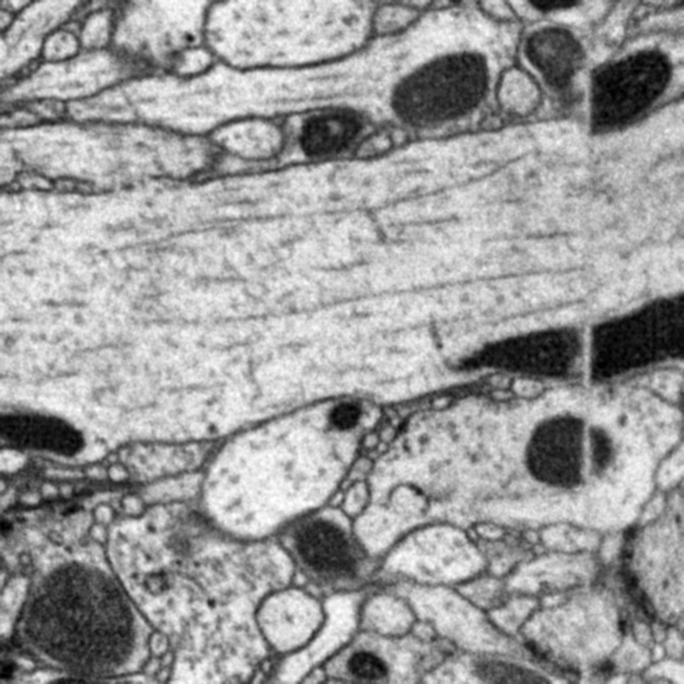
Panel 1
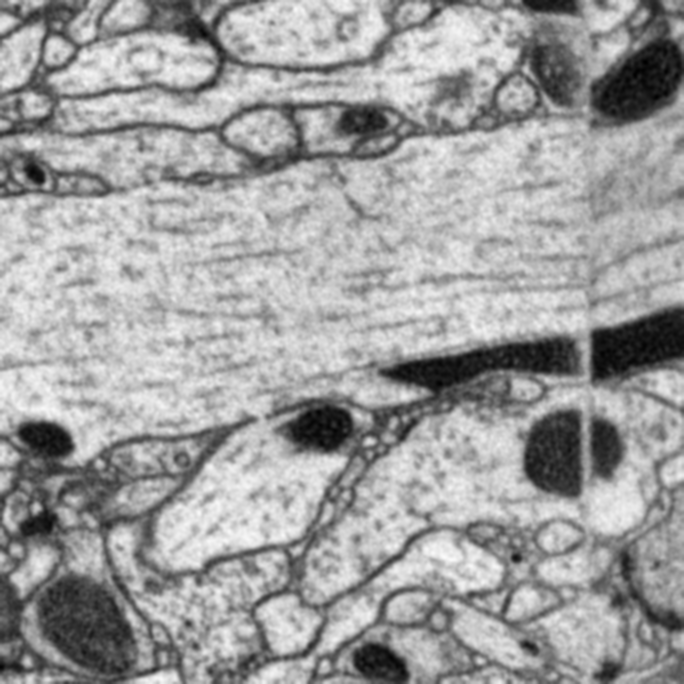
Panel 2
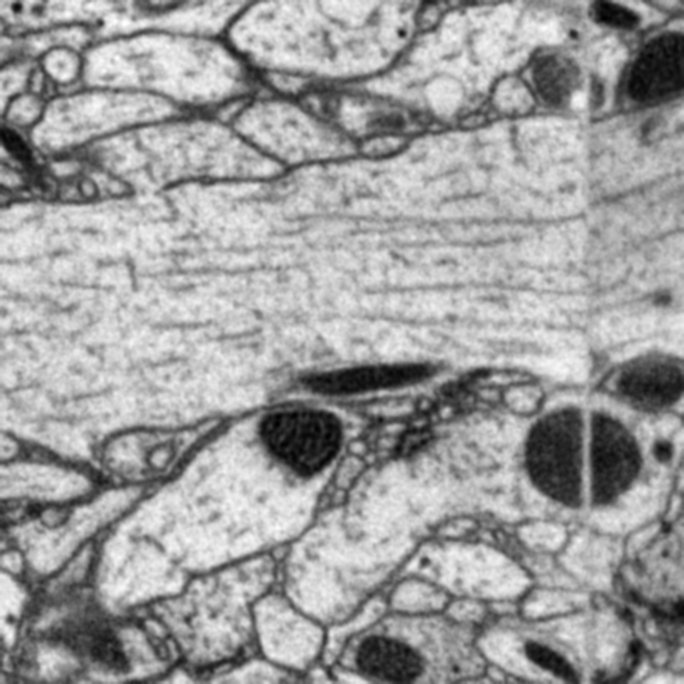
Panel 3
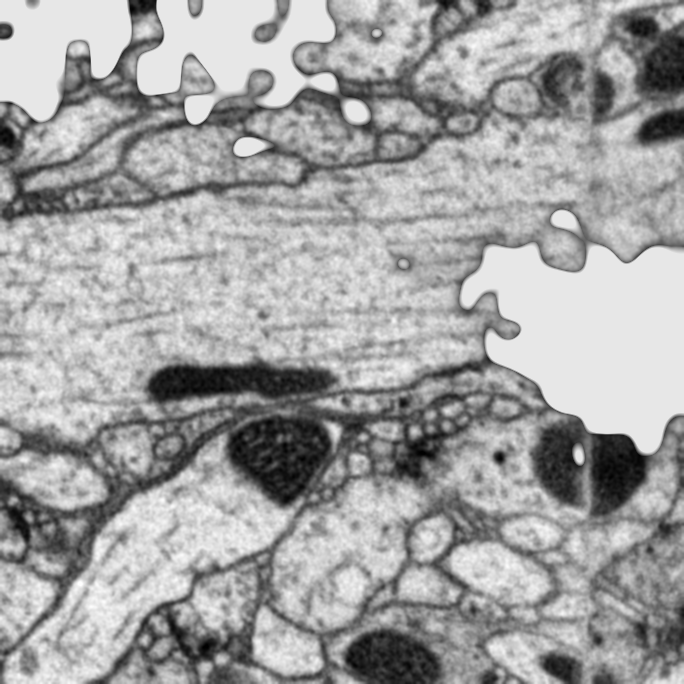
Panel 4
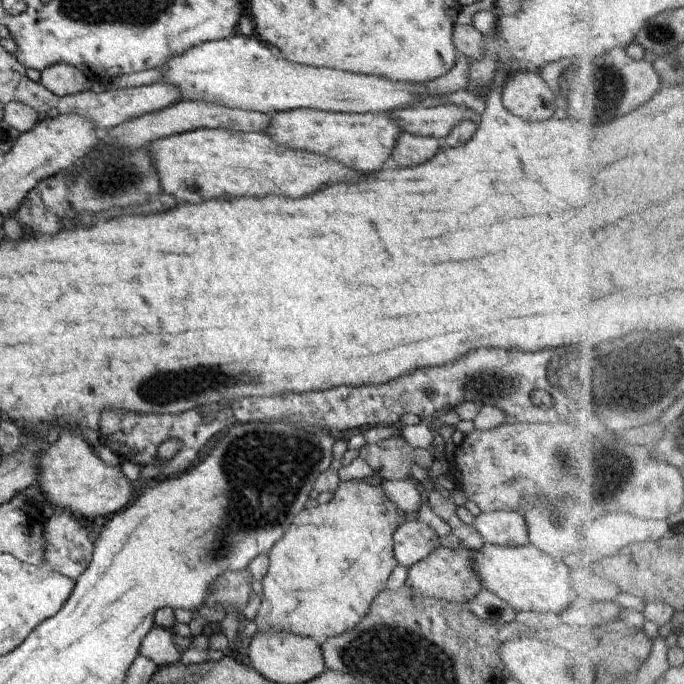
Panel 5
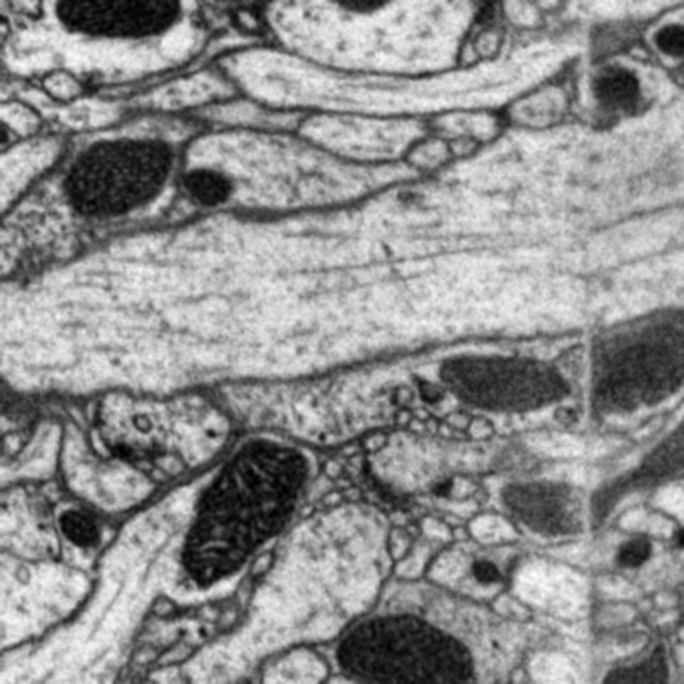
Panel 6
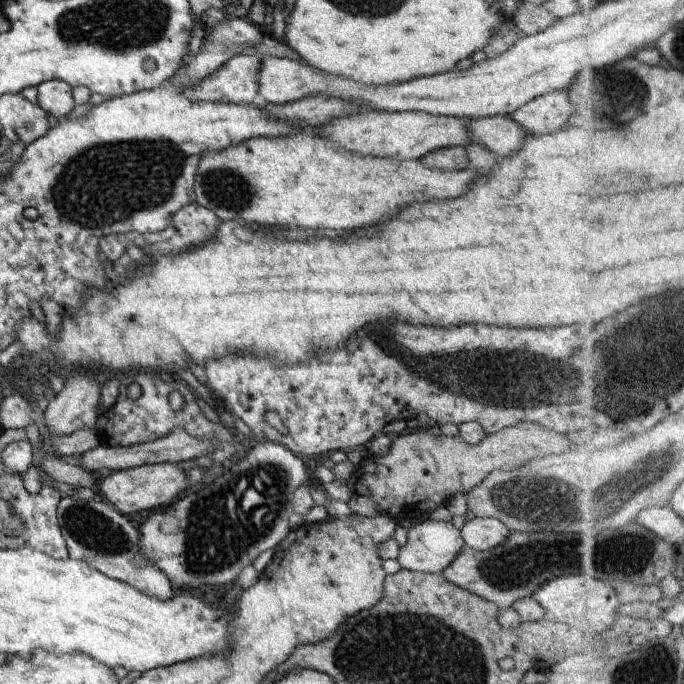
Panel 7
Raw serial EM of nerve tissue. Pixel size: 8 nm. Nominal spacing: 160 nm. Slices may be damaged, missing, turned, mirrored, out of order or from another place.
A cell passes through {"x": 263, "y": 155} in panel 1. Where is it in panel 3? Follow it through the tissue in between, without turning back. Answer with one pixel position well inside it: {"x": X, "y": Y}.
{"x": 280, "y": 128}

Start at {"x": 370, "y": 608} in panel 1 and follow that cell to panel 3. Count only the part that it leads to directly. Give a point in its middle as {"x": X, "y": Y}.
{"x": 411, "y": 597}

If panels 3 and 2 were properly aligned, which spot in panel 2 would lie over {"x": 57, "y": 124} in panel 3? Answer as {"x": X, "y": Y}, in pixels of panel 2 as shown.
{"x": 57, "y": 124}

